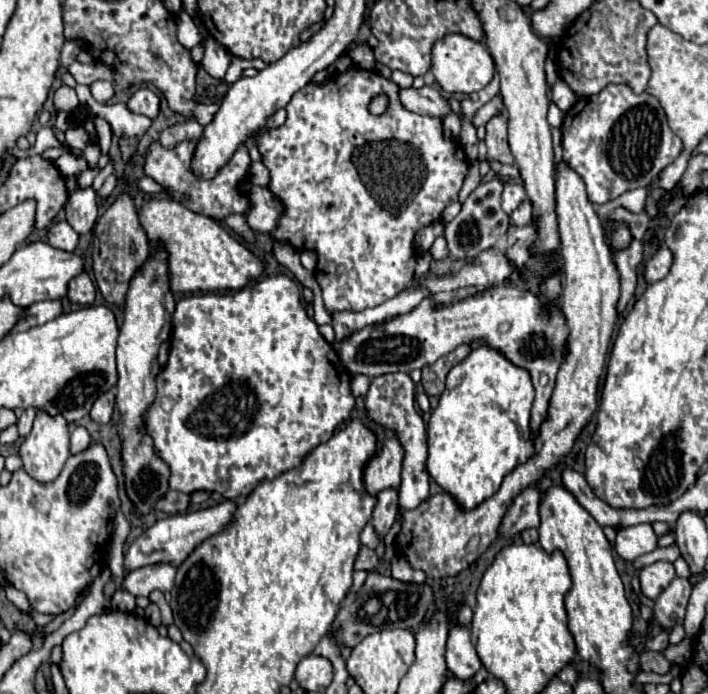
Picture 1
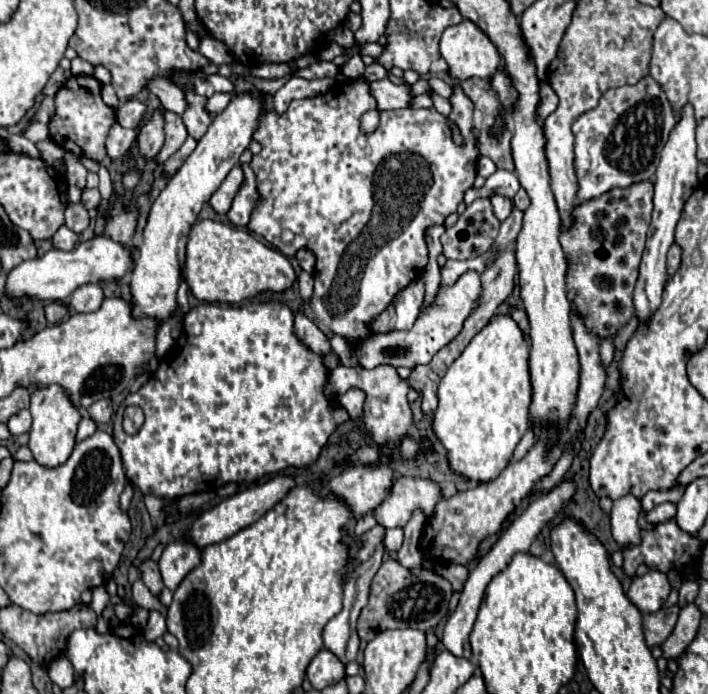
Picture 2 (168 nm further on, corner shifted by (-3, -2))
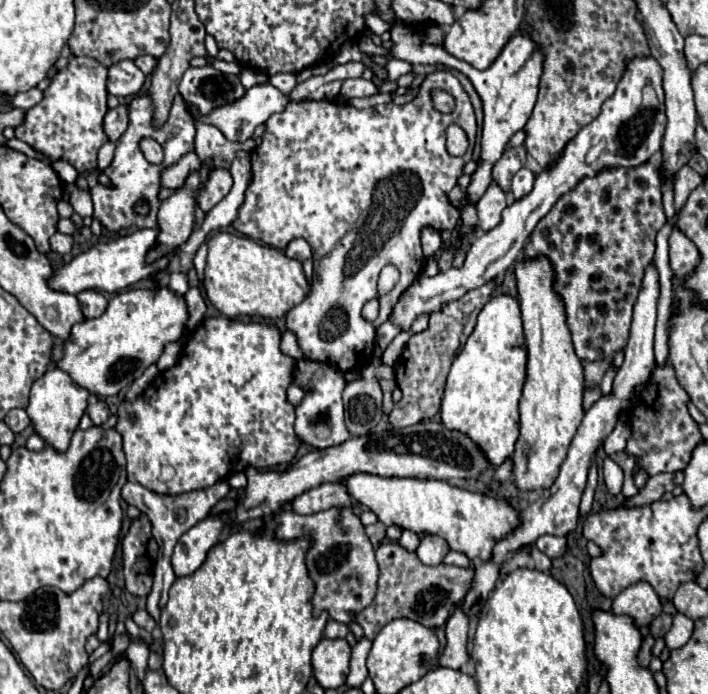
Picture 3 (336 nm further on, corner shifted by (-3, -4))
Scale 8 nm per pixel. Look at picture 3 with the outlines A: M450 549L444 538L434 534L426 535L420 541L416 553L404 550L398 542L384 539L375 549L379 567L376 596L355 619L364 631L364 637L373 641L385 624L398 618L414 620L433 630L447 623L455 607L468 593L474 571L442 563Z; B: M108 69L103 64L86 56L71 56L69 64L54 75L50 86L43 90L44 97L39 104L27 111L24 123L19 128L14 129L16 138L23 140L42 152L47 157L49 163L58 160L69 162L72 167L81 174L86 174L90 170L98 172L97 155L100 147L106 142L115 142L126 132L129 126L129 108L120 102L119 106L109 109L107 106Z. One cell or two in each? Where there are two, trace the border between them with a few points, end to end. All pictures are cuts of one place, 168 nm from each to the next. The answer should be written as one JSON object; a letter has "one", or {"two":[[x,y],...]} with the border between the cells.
{"A":{"two":[[415,553],[427,565],[441,563]]},"B":{"two":[[109,109],[103,117],[102,124],[103,131],[109,140]]}}

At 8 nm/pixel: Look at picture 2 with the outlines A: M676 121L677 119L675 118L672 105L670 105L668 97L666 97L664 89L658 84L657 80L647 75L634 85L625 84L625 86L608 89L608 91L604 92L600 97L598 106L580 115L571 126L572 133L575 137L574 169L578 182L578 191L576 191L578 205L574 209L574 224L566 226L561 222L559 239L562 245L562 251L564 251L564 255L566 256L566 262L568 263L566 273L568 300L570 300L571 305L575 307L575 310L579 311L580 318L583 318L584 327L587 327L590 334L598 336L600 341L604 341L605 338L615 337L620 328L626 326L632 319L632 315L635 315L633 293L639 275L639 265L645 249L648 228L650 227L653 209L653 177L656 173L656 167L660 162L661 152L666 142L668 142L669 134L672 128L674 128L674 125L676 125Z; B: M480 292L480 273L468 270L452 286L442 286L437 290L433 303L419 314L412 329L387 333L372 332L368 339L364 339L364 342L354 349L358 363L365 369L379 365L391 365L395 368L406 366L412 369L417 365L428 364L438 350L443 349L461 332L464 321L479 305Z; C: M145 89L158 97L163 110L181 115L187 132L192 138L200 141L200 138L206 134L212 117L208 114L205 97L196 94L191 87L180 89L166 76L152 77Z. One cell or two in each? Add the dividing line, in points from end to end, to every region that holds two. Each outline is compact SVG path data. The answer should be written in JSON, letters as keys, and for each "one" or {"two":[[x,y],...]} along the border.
{"A":{"two":[[652,179],[636,181],[622,188],[616,186],[598,196],[582,200],[578,204]]},"B":"one","C":{"two":[[183,89],[187,105],[180,114]]}}

